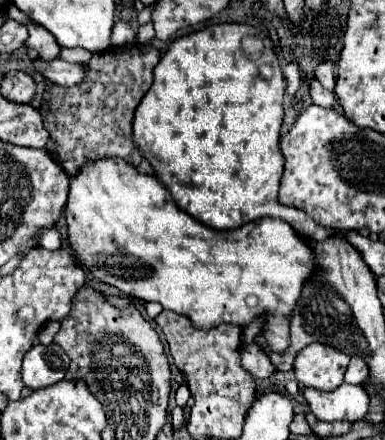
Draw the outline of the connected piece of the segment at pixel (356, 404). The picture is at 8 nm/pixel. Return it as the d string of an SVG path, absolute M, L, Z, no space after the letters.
M343 383L333 391L319 391L313 387L303 389L311 411L321 421L359 421L367 415L369 395L361 385Z

